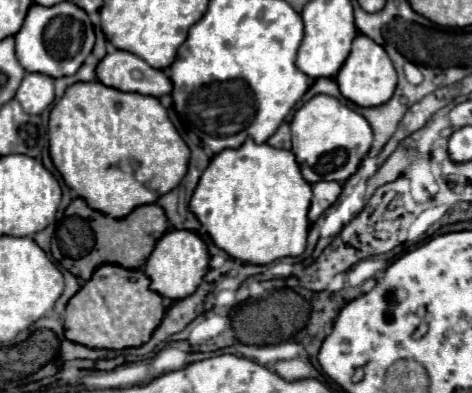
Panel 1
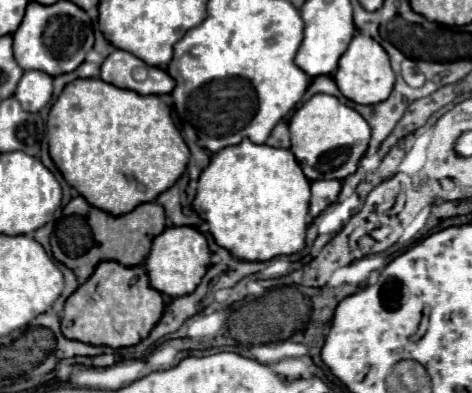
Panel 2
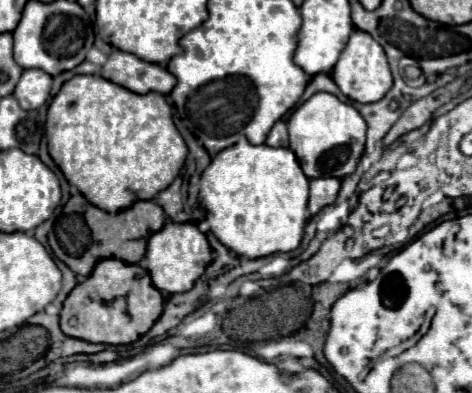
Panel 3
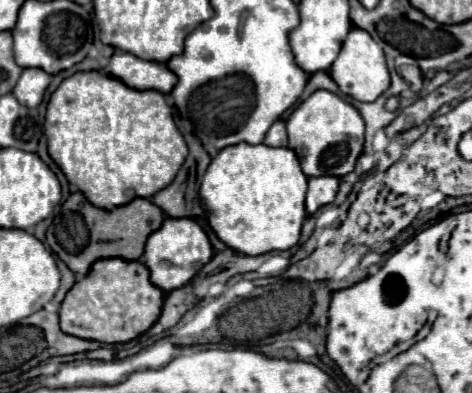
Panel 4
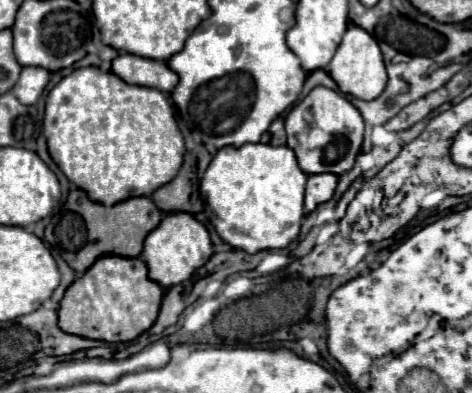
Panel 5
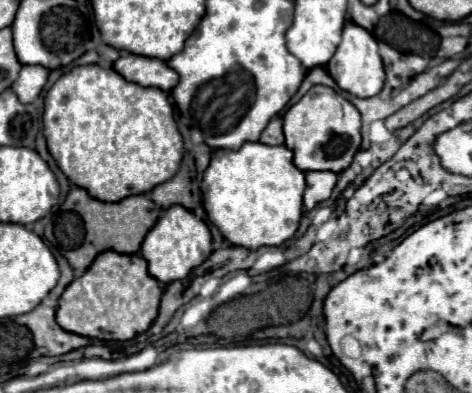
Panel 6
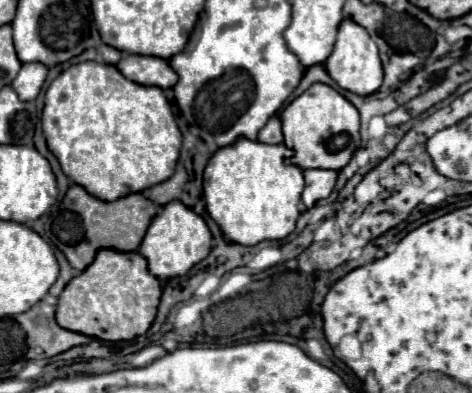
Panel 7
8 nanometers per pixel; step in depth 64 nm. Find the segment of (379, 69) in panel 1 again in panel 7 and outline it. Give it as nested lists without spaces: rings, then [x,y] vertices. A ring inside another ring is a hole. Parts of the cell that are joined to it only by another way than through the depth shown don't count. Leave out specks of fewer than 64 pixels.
[[[350,18],[342,20],[342,24],[338,28],[338,40],[336,40],[334,50],[332,50],[332,54],[324,66],[326,66],[326,72],[332,76],[332,80],[340,88],[350,90],[350,92],[360,94],[360,96],[368,96],[368,94],[376,92],[380,88],[382,76],[384,76],[382,74],[382,62],[380,62],[378,48],[374,44],[374,40],[370,38],[370,34],[360,24],[356,24]]]

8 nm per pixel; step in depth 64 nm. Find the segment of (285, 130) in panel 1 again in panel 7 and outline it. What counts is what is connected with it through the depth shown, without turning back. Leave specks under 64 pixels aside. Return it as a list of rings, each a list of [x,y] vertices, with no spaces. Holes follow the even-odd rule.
[[[272,116],[268,124],[258,132],[258,140],[266,144],[280,144],[282,142],[282,124],[278,116]]]

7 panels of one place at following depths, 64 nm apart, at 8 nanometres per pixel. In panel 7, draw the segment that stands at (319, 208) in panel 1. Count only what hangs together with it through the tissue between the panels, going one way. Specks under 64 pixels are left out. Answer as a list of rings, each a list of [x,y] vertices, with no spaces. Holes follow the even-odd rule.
[[[308,170],[304,172],[304,192],[302,192],[302,202],[306,208],[312,208],[318,200],[328,198],[334,184],[336,184],[338,172],[328,172],[328,170]]]

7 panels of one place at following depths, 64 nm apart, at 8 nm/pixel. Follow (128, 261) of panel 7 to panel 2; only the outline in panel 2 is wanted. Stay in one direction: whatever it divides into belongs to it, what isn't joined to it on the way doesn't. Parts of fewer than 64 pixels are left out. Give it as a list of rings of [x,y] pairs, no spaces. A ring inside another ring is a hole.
[[[108,260],[100,262],[94,274],[66,300],[60,318],[62,332],[70,340],[122,348],[134,346],[146,338],[162,312],[164,298],[148,284],[148,274],[142,266],[122,266],[120,262]]]

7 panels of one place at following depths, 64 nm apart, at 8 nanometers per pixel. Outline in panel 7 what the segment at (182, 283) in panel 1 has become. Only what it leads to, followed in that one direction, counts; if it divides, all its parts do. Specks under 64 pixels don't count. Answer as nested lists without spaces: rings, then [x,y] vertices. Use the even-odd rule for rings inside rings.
[[[172,200],[172,204],[166,204],[160,214],[156,214],[156,220],[148,226],[148,232],[138,248],[138,252],[148,260],[148,270],[162,280],[184,276],[194,264],[204,260],[212,248],[212,234],[204,222],[202,216],[198,216],[192,208],[180,204],[178,200]]]

